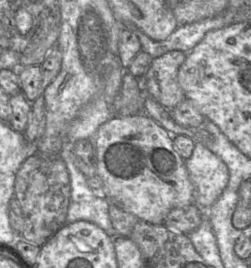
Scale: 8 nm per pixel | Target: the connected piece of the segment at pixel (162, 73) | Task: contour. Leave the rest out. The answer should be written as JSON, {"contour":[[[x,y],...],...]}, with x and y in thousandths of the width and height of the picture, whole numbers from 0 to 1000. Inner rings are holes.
{"contour":[[[693,187],[622,213],[606,220],[582,272],[562,284],[582,299],[582,351],[594,366],[614,369],[669,410],[693,403],[741,369],[705,287],[709,261],[733,231],[741,201],[745,198],[729,190]]]}

